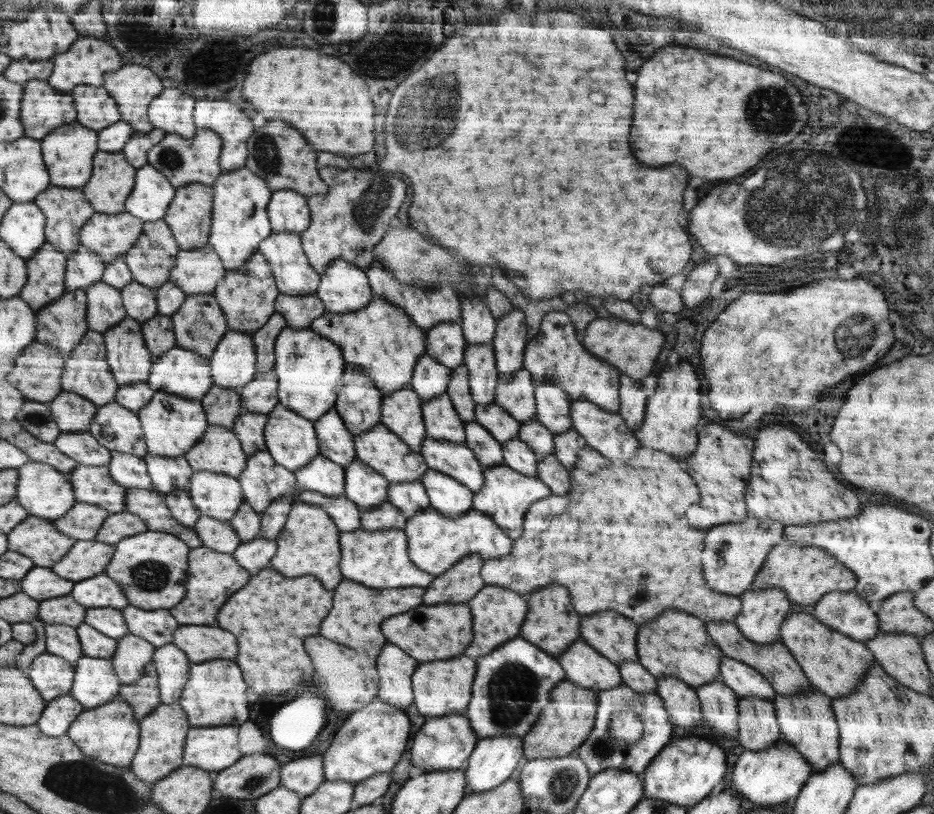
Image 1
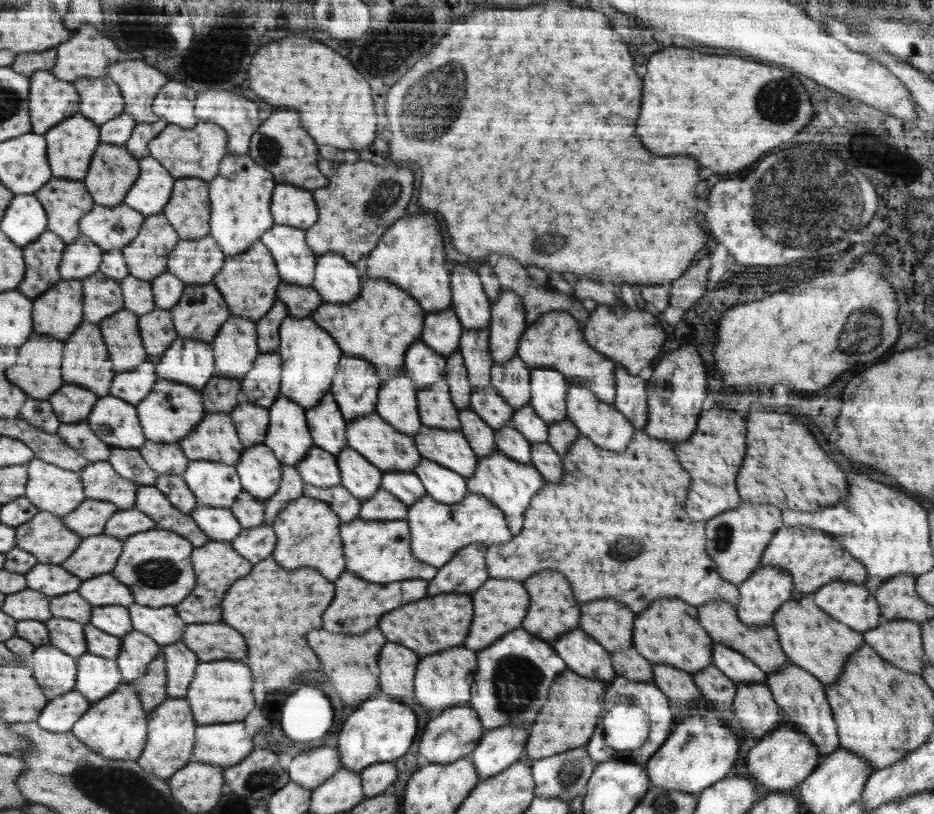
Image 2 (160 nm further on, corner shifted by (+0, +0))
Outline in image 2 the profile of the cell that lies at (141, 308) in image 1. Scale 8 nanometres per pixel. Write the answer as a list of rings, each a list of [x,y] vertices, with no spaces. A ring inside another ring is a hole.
[[[126,275],[120,283],[123,308],[142,316],[155,308],[151,283],[132,275]]]

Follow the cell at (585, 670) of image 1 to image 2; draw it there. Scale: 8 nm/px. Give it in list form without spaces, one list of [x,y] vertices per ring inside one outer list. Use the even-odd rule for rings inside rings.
[[[579,626],[552,642],[567,663],[567,669],[584,678],[594,678],[605,684],[616,678],[611,654]]]

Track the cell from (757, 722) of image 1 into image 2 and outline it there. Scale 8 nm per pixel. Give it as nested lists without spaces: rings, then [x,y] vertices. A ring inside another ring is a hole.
[[[735,684],[735,718],[748,736],[762,739],[778,725],[782,716],[773,695],[764,684]]]

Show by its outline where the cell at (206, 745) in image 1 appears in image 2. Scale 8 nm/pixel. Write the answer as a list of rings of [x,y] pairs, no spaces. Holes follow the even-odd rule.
[[[243,722],[199,725],[195,731],[192,760],[209,765],[234,766],[247,757],[254,742],[248,738]]]

